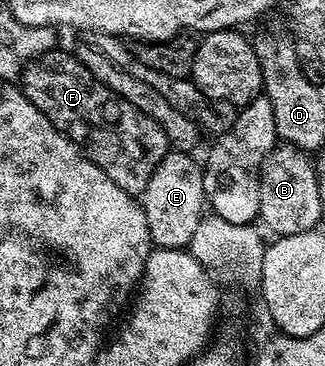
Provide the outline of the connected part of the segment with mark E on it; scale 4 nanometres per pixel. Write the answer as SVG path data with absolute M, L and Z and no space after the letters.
M186 152L166 153L140 195L142 211L148 220L150 240L157 249L185 251L207 209L203 167L199 159L197 162L190 157L194 156Z

